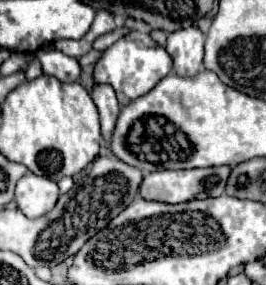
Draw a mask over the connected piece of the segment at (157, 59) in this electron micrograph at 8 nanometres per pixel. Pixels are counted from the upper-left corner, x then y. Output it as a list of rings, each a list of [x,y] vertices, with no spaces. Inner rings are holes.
[[[130,31],[122,39],[118,39],[114,45],[110,45],[98,63],[94,65],[94,83],[96,85],[112,85],[116,91],[120,107],[130,105],[134,99],[146,95],[148,91],[154,89],[154,85],[164,79],[172,71],[172,59],[166,53],[164,47],[154,43],[150,33],[140,33],[140,31]]]

